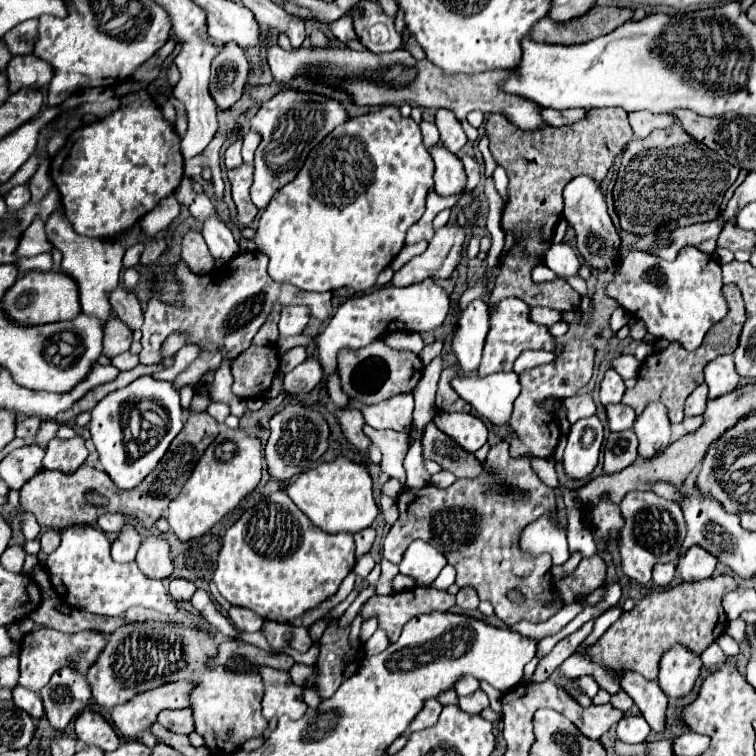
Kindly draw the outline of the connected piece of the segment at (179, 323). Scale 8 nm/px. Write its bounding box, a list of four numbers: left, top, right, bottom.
[139,251,331,387]

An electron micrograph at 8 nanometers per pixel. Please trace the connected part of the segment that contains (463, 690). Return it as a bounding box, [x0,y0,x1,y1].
[455,675,481,695]

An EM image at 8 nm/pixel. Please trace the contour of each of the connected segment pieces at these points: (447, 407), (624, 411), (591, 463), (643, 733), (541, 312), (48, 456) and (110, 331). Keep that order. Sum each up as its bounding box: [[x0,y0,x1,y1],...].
[[437,367,471,411],[607,403,637,431],[563,415,603,479],[617,715,651,743],[531,307,561,327],[43,437,89,473],[103,317,133,357]]

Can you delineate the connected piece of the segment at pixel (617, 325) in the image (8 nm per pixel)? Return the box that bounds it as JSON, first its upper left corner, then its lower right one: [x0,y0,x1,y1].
[609,307,631,333]

